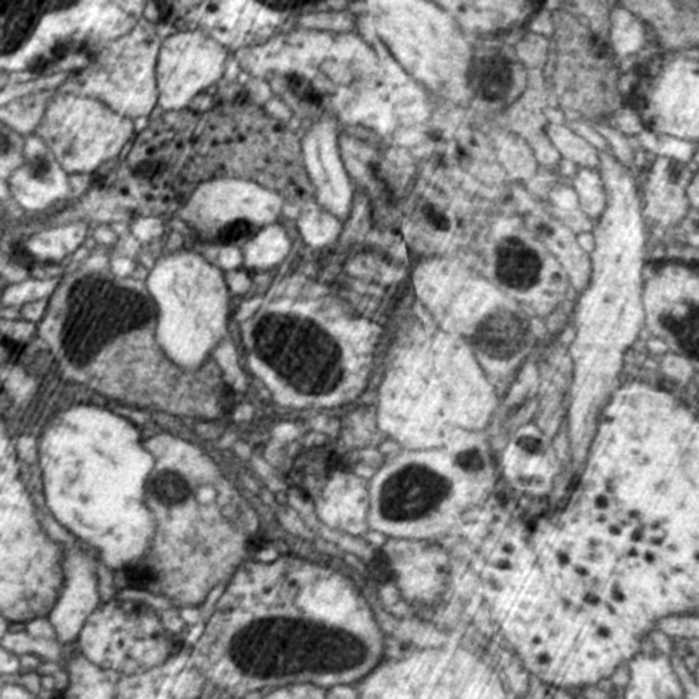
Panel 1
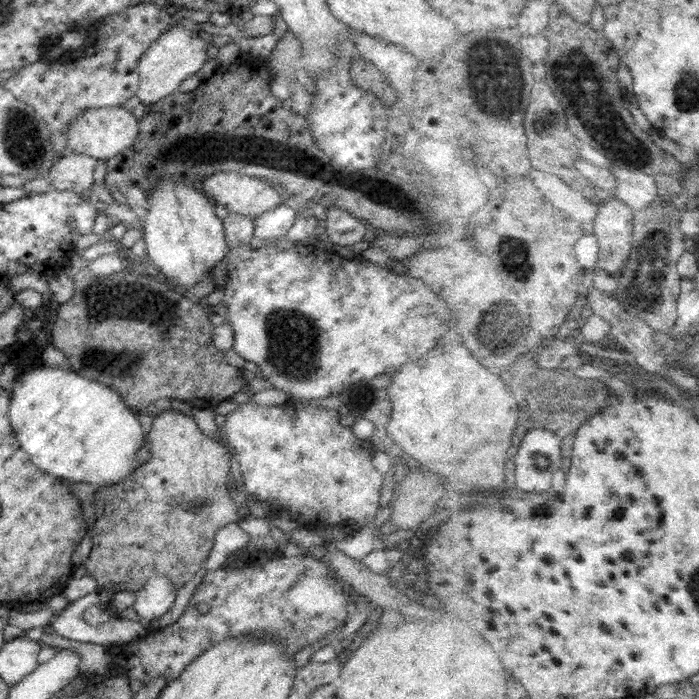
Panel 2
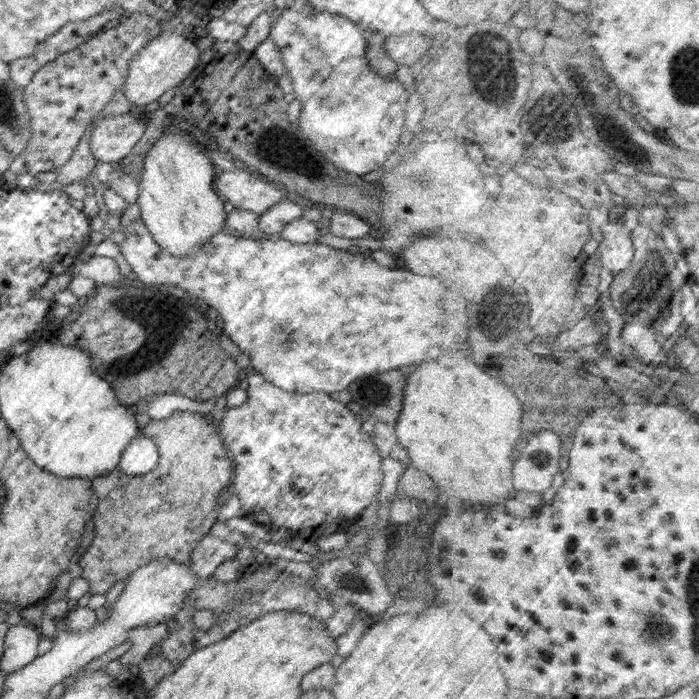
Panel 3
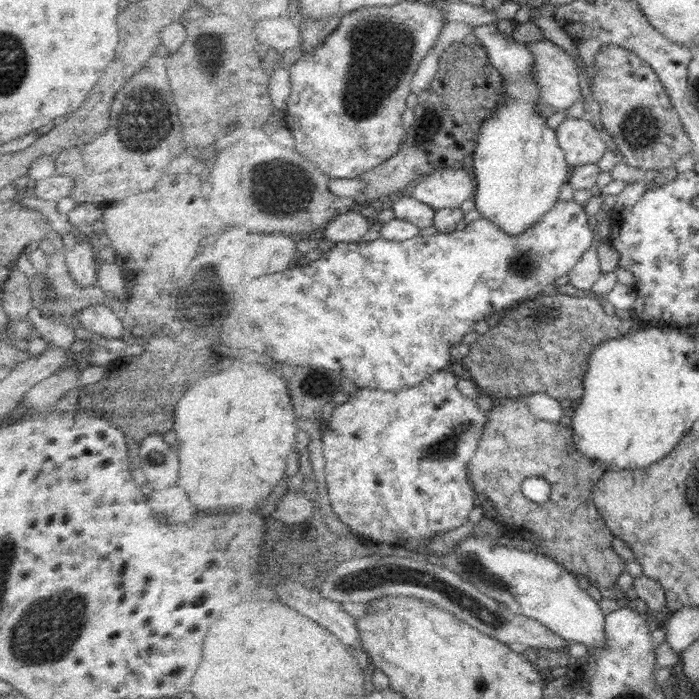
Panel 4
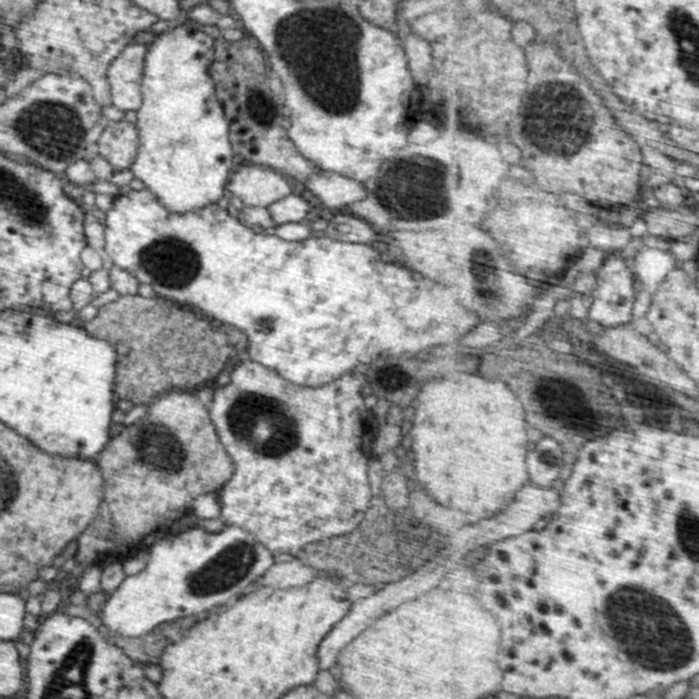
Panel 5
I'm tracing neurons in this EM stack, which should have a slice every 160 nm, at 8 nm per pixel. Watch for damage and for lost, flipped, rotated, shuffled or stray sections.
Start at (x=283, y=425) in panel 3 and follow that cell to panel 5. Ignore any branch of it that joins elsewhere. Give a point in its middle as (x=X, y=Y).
(x=300, y=454)

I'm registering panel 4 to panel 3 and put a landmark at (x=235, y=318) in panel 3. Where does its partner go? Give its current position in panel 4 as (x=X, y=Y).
(x=463, y=318)

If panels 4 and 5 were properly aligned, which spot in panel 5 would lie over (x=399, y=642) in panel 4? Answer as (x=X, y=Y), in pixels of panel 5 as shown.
(x=299, y=642)

